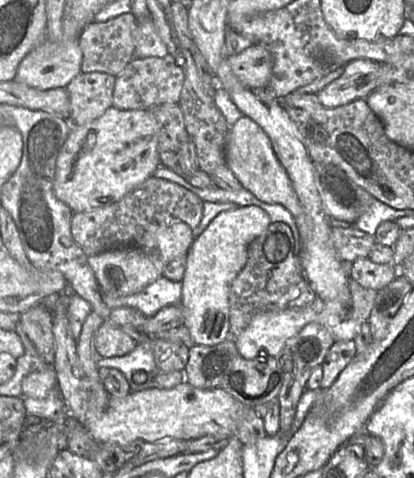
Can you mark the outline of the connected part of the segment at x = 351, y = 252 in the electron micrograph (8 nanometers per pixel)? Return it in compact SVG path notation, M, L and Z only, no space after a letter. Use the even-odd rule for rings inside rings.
M354 226L349 228L332 227L331 241L340 260L349 266L359 258L368 257L375 245L375 236L360 231Z

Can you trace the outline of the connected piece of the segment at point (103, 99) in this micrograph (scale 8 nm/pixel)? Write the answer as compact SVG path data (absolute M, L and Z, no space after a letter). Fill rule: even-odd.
M103 72L80 73L65 87L72 126L87 124L113 106L115 78Z

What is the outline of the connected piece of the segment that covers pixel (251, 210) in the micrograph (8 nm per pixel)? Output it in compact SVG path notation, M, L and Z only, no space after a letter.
M242 206L225 211L196 237L188 251L181 281L180 307L193 345L214 346L230 337L229 293L234 278L247 261L249 244L270 226L266 211L258 206Z

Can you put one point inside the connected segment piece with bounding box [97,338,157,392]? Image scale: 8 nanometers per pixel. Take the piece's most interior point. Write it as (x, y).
(141, 358)

